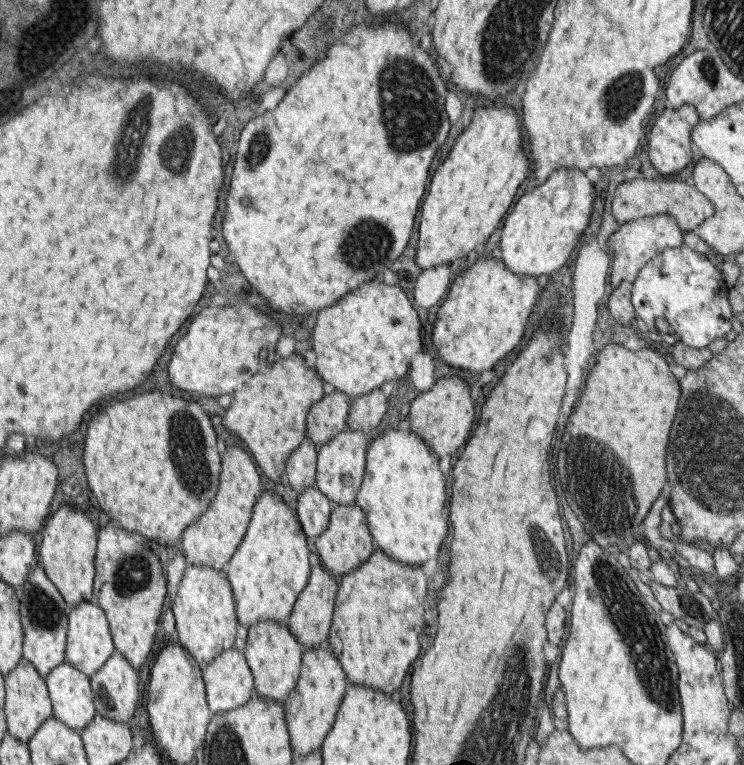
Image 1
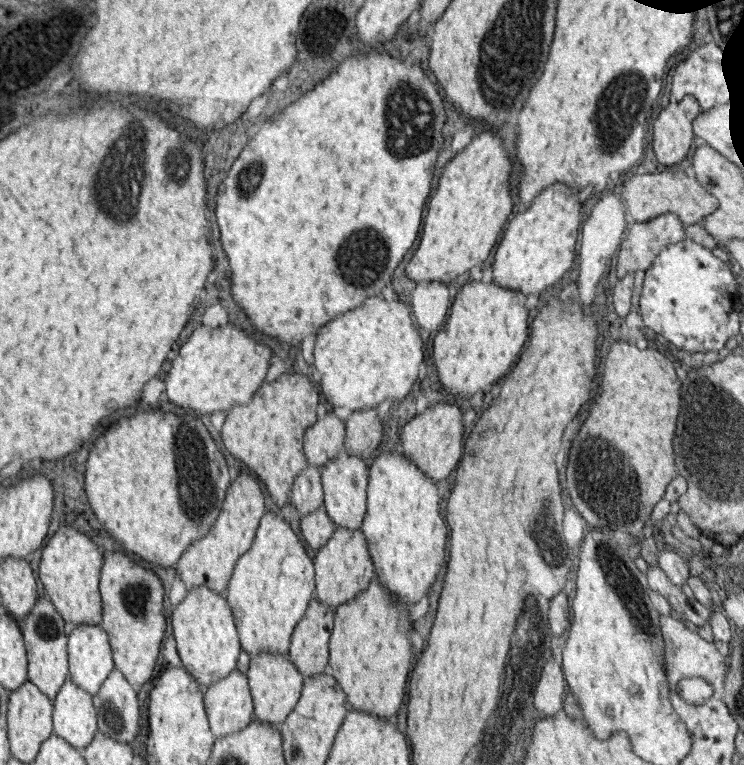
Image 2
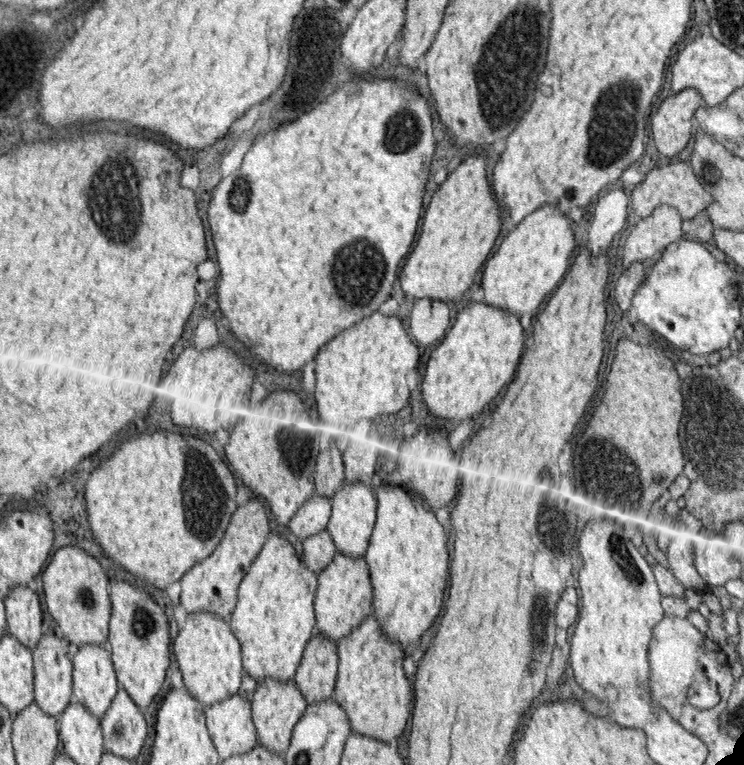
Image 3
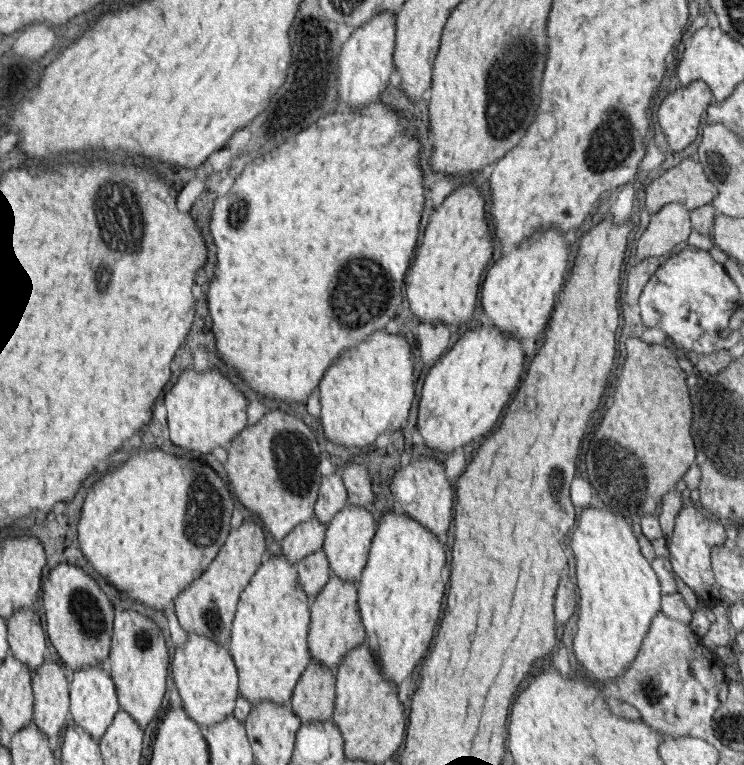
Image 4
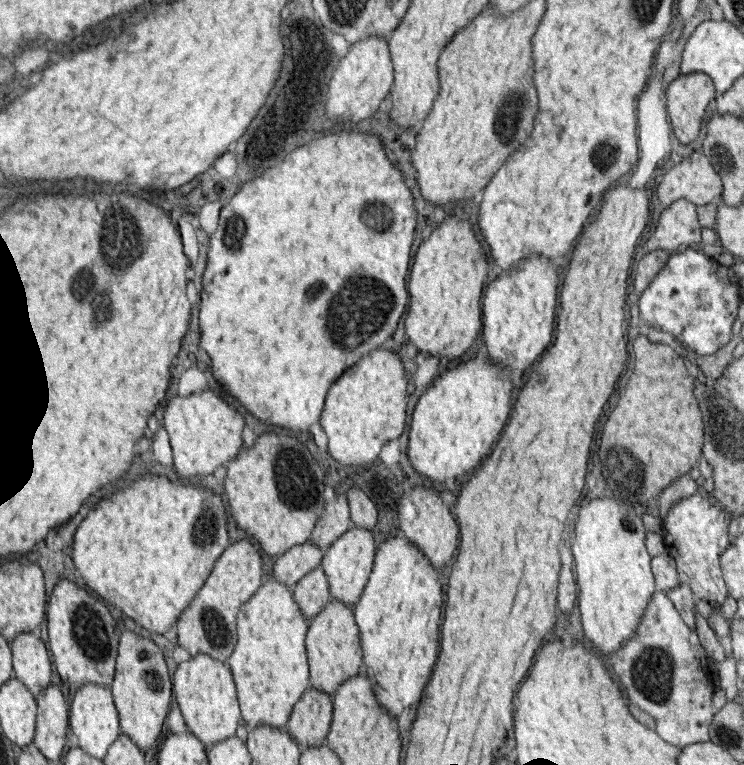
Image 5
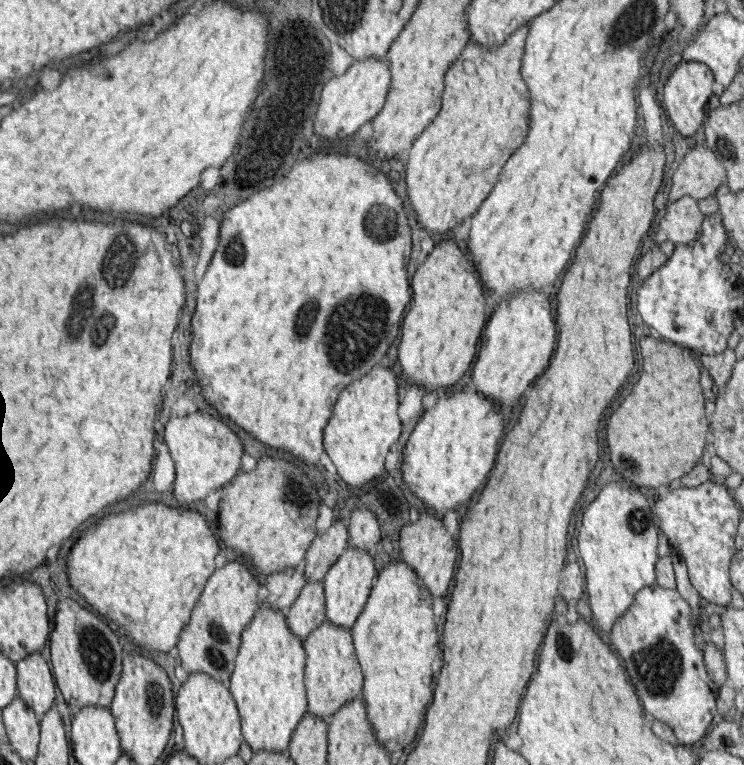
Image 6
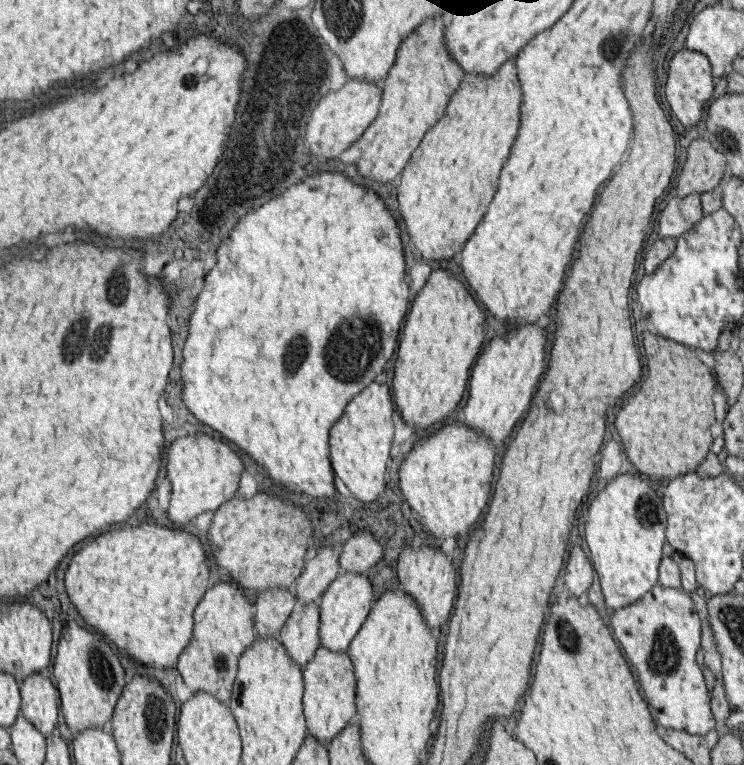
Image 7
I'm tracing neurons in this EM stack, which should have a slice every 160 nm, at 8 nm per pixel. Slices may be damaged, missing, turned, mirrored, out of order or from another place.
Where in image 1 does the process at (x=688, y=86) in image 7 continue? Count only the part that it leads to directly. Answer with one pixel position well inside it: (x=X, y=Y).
(x=669, y=143)

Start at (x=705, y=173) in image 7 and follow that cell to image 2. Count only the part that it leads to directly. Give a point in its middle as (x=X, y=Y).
(x=647, y=196)

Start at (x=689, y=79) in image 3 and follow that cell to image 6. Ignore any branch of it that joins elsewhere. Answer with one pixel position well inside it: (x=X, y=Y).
(x=721, y=44)

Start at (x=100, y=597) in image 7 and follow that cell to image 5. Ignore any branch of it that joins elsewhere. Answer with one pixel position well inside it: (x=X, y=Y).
(x=150, y=549)

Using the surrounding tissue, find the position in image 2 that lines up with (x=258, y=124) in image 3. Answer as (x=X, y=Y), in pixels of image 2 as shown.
(x=261, y=125)

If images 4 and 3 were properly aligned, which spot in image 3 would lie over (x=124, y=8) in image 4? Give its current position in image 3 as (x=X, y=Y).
(x=121, y=7)

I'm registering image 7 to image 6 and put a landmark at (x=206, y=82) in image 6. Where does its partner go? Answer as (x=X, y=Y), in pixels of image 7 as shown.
(x=206, y=82)

